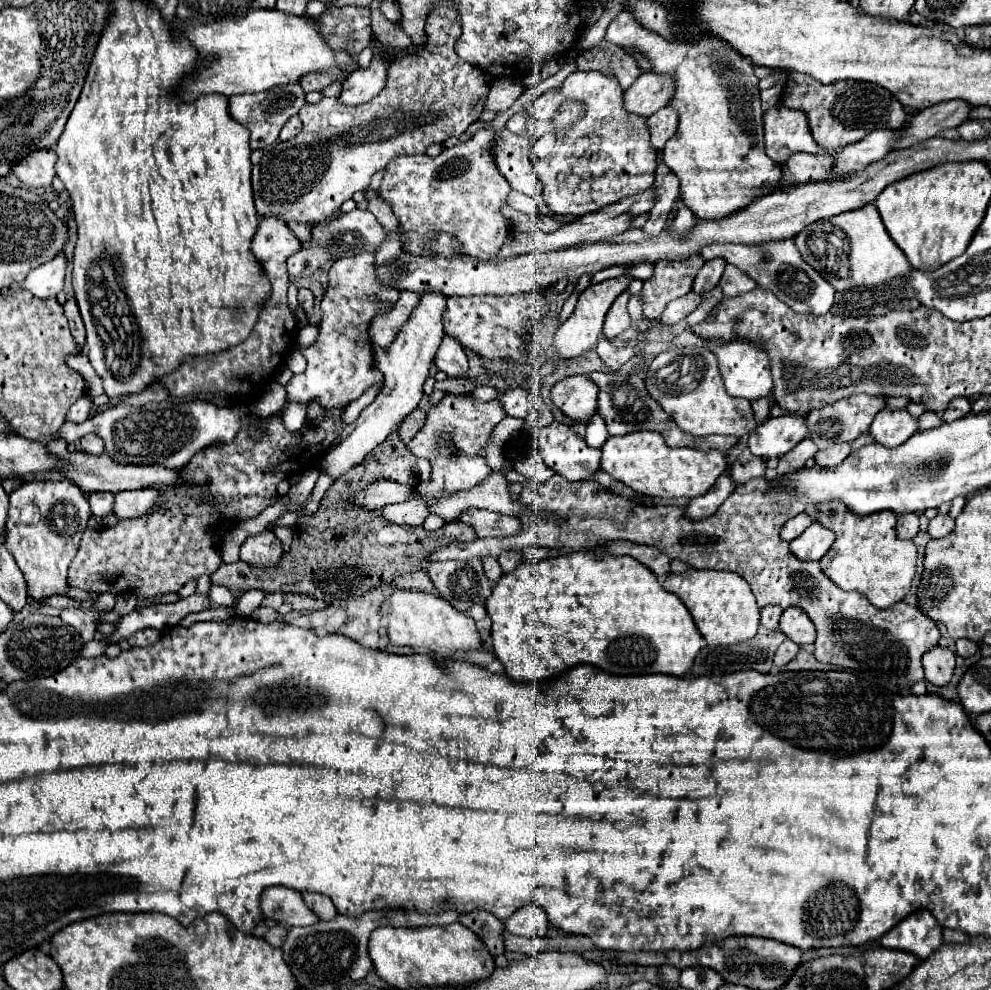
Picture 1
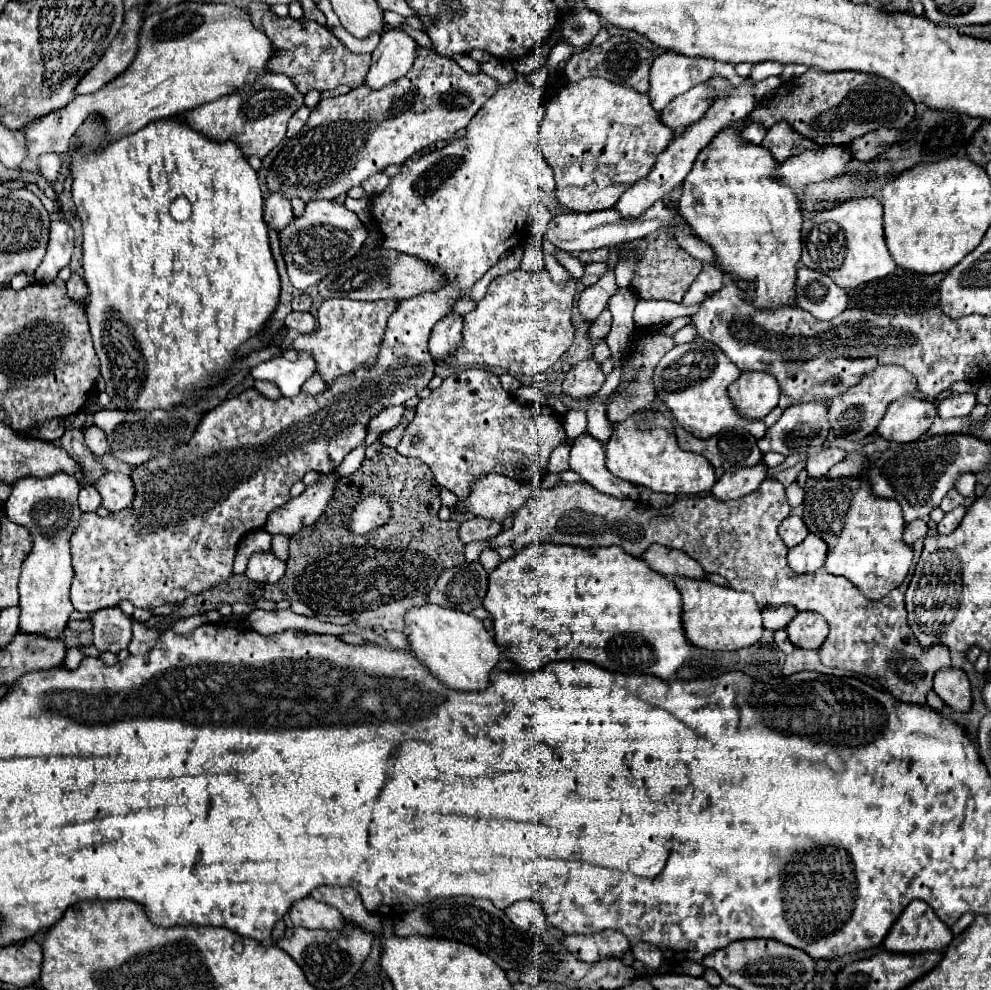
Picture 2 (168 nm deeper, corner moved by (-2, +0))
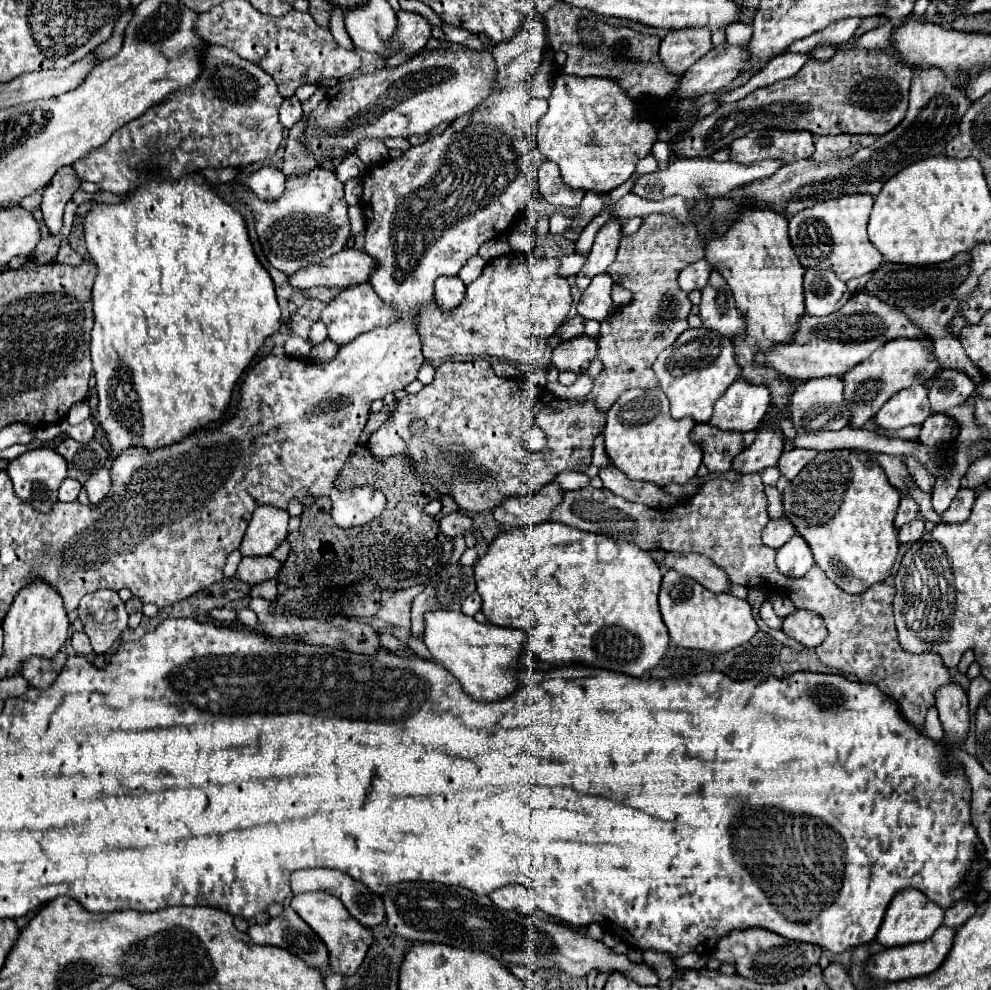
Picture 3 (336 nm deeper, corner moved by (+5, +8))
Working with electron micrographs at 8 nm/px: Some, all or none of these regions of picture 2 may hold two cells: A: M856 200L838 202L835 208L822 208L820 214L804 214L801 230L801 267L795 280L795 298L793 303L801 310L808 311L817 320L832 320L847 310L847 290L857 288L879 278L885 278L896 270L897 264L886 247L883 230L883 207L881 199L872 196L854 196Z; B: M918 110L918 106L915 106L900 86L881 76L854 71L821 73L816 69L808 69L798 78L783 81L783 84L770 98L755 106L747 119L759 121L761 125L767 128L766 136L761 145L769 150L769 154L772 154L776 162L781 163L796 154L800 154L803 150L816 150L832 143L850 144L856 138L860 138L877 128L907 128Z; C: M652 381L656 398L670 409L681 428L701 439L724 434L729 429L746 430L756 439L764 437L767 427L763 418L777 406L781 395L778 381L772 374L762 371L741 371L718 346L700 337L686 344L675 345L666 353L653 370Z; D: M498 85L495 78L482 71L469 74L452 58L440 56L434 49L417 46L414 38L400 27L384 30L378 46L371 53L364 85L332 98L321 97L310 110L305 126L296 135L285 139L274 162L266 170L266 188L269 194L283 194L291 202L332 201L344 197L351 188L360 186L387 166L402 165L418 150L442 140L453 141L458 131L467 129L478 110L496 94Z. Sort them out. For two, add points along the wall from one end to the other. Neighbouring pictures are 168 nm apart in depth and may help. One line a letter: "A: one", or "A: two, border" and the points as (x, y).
A: two, border (801, 265), (803, 264), (827, 274), (846, 291)
B: two, border (767, 129), (776, 121), (785, 120), (793, 129), (813, 140), (819, 146)
C: two, border (741, 371), (727, 388), (731, 402), (746, 417), (762, 420)
D: two, border (417, 46), (415, 57), (403, 76), (377, 90), (372, 90), (364, 85)

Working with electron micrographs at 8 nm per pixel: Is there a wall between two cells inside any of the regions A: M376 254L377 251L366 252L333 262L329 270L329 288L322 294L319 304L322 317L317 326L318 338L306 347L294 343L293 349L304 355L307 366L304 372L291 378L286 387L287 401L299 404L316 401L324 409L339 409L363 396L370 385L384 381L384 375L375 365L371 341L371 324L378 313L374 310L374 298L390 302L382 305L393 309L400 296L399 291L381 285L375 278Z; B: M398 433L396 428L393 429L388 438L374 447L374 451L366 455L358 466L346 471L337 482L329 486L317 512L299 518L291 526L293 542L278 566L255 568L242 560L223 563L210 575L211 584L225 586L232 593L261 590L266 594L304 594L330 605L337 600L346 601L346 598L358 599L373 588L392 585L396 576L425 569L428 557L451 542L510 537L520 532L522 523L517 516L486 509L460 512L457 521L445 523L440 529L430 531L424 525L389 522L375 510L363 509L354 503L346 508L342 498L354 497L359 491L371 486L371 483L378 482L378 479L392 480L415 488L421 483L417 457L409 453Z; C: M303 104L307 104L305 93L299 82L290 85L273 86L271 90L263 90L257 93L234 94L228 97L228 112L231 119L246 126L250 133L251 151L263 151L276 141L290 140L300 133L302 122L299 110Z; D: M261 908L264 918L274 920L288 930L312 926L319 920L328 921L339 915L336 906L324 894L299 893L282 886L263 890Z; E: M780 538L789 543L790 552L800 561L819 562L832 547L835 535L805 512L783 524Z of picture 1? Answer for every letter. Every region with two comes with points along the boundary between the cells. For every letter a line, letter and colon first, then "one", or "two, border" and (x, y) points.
A: one
B: two, border (458, 520), (467, 523), (477, 538)
C: two, border (298, 115), (292, 115), (283, 124), (278, 134), (279, 140)
D: two, border (302, 893), (301, 896), (305, 904), (319, 919)
E: two, border (812, 520), (811, 524), (802, 533), (788, 542)

